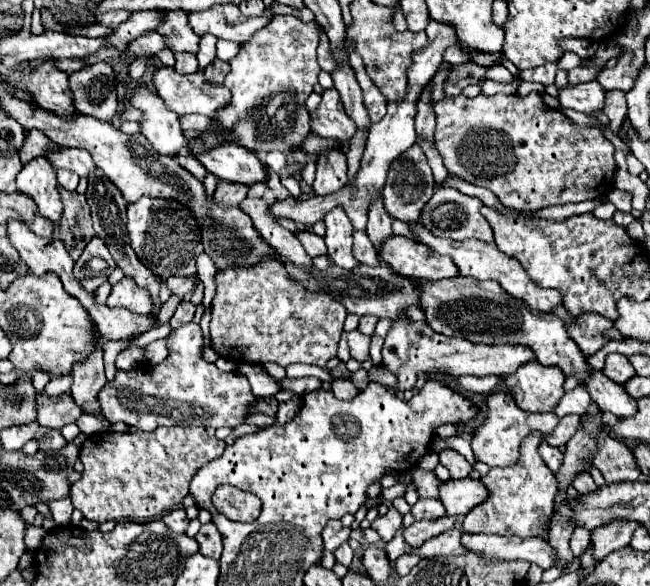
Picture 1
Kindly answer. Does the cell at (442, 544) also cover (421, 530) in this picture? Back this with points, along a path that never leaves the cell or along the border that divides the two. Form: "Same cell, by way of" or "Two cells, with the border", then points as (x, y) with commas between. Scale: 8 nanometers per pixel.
Two cells, with the border (410, 548), (421, 548), (421, 545), (424, 545), (424, 542), (431, 537), (436, 537), (458, 526)

